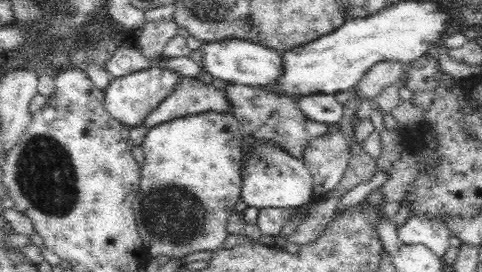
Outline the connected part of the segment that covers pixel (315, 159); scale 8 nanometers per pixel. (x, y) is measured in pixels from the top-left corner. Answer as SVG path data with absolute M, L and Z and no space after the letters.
M339 126L306 144L301 158L313 177L314 195L325 196L340 183L350 161L349 151L348 139Z

